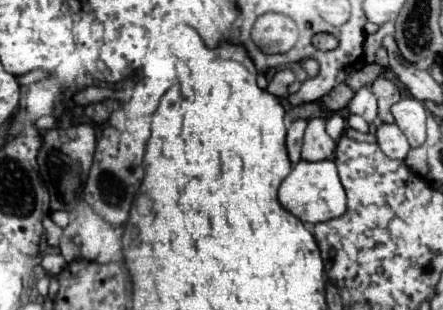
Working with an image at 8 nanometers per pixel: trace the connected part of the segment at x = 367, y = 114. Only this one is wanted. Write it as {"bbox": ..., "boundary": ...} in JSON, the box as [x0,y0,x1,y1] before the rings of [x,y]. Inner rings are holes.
{"bbox":[348,86,378,124],"boundary":[[[368,86],[360,88],[356,92],[356,96],[352,98],[352,102],[348,104],[348,112],[362,116],[368,124],[376,122],[376,114],[378,114],[378,106],[376,106],[376,96],[370,92]]]}

